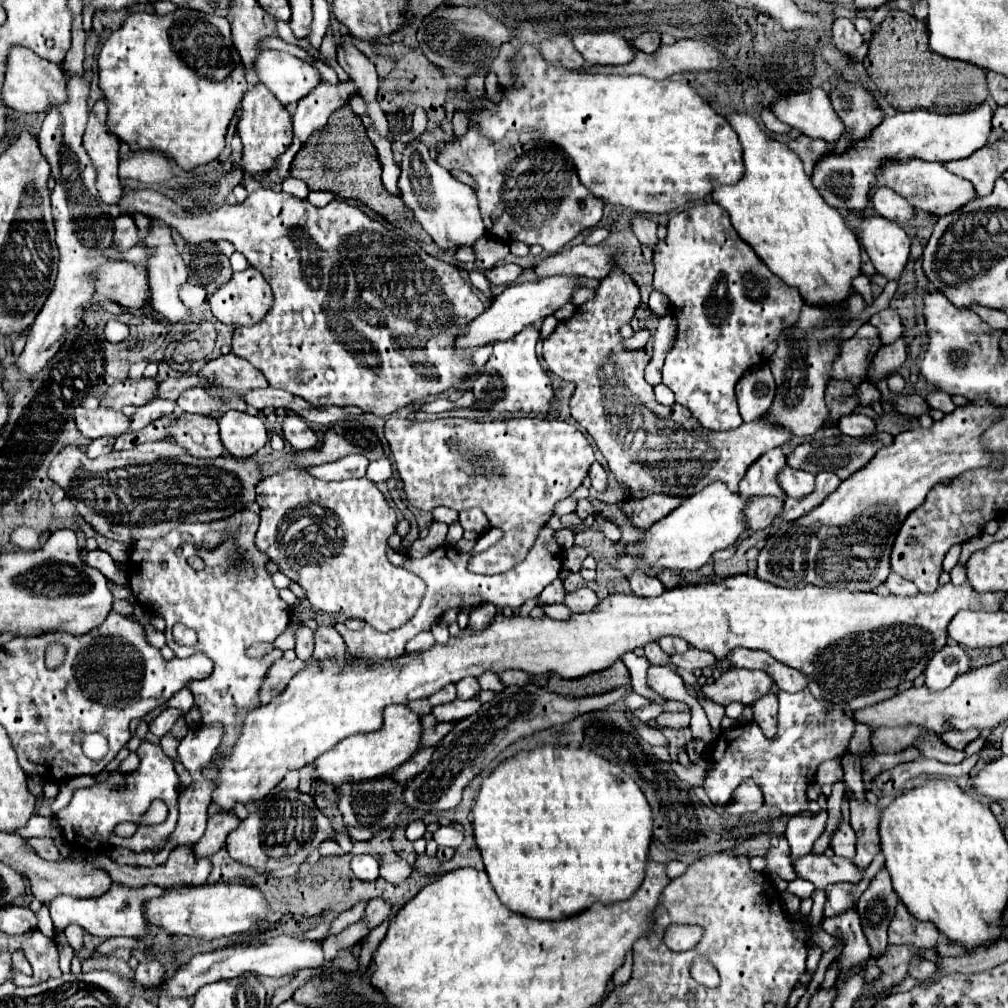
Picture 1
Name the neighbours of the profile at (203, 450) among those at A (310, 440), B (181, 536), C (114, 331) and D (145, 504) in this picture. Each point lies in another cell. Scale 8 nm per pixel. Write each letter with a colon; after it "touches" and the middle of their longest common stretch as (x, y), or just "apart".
A: apart
B: apart
C: apart
D: touches (194, 455)

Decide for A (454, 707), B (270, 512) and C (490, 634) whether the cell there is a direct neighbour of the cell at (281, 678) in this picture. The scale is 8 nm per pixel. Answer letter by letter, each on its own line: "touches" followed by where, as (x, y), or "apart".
A: apart
B: apart
C: touches (287, 685)

